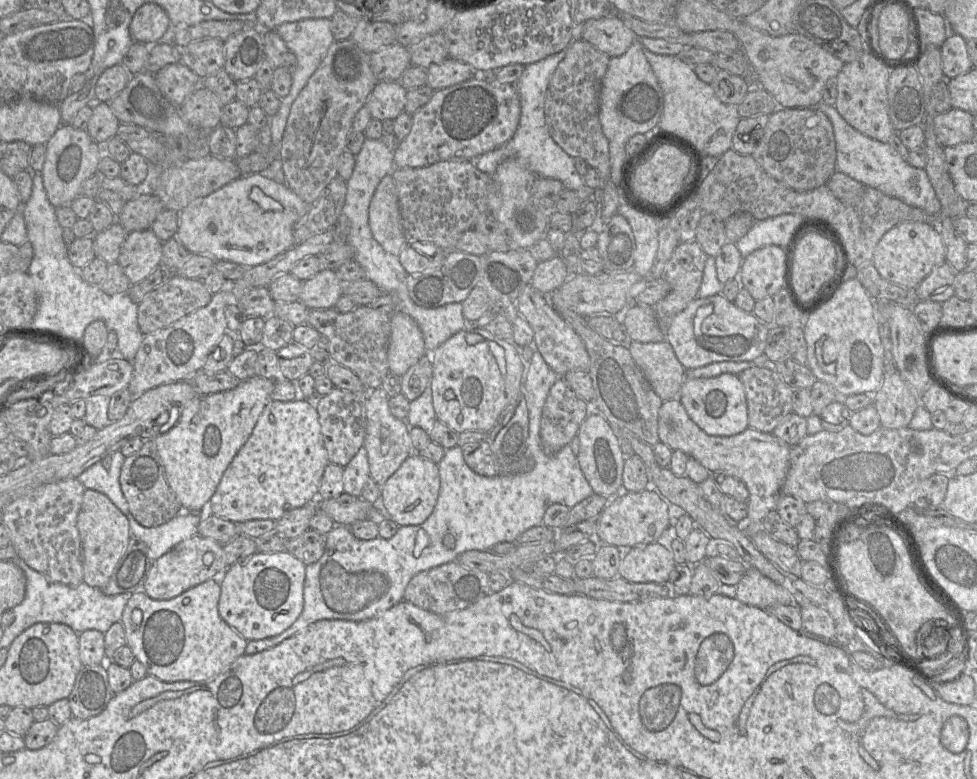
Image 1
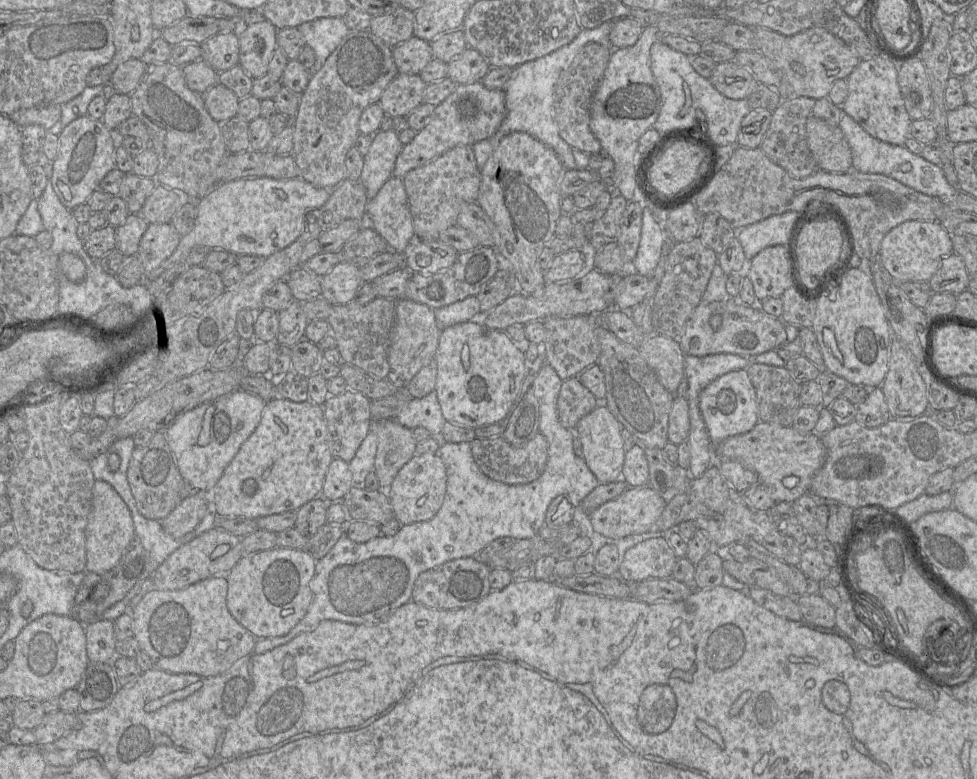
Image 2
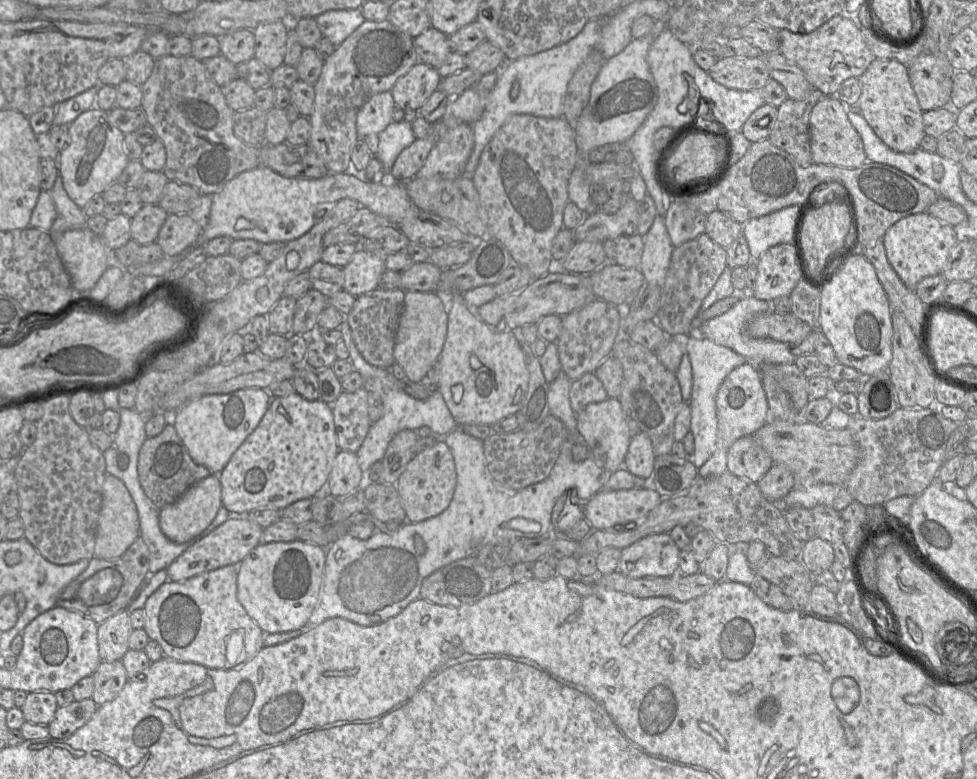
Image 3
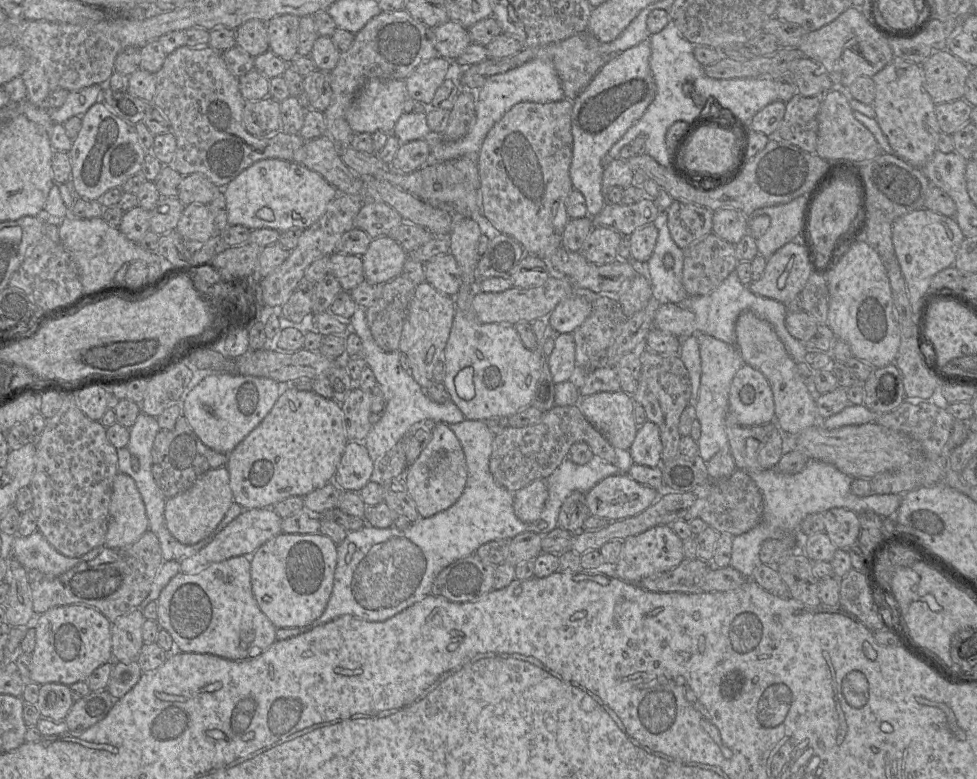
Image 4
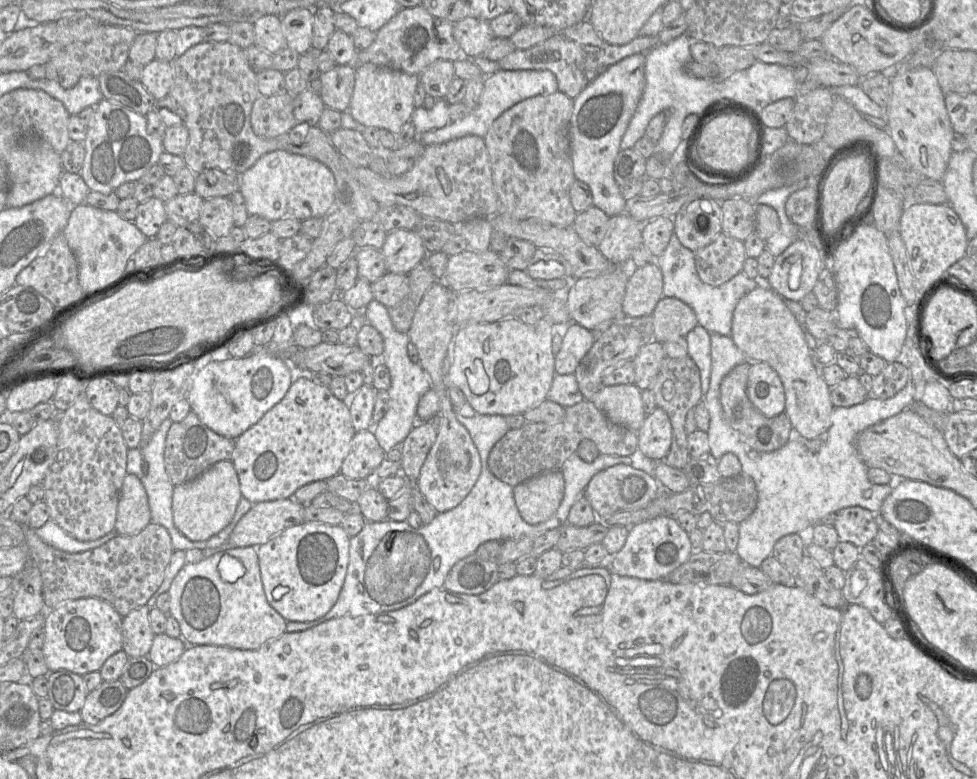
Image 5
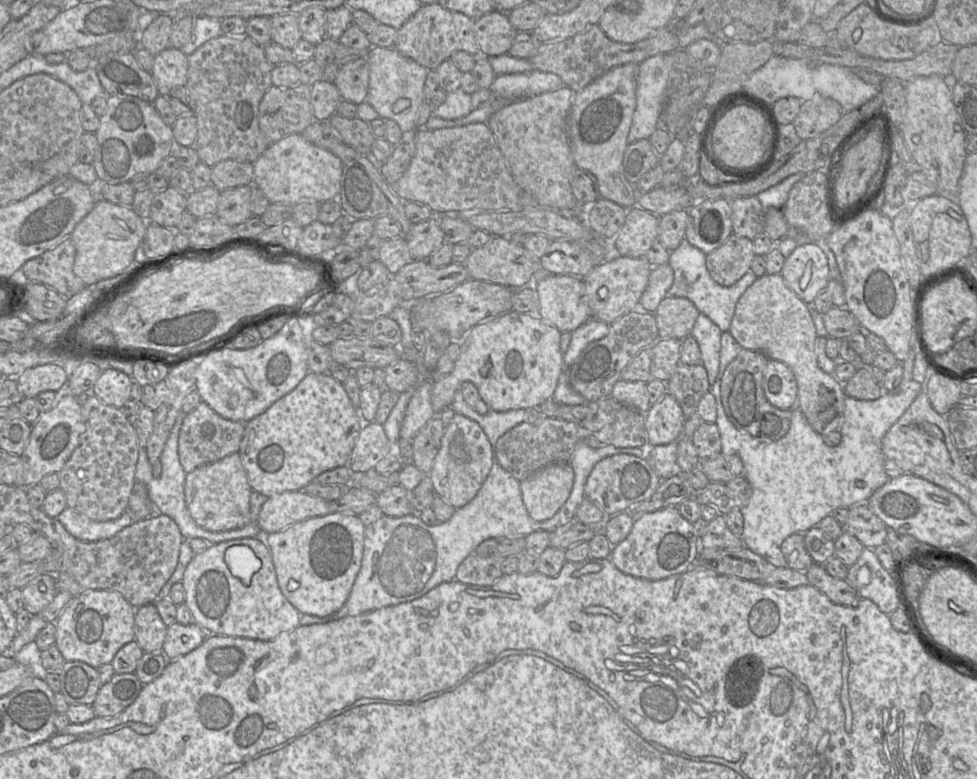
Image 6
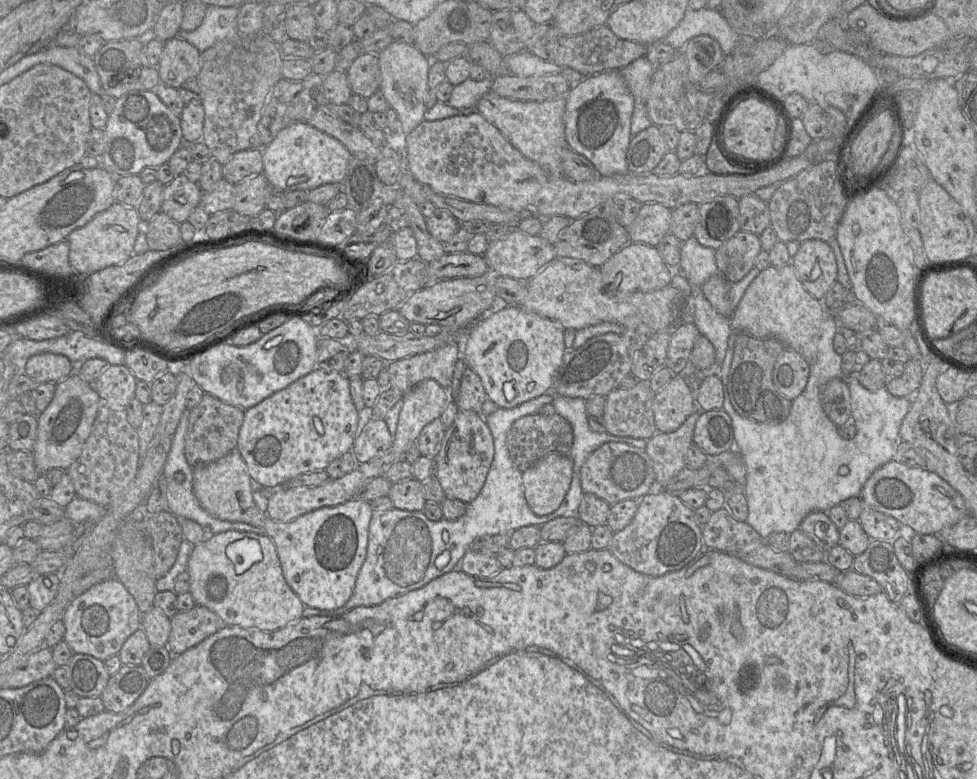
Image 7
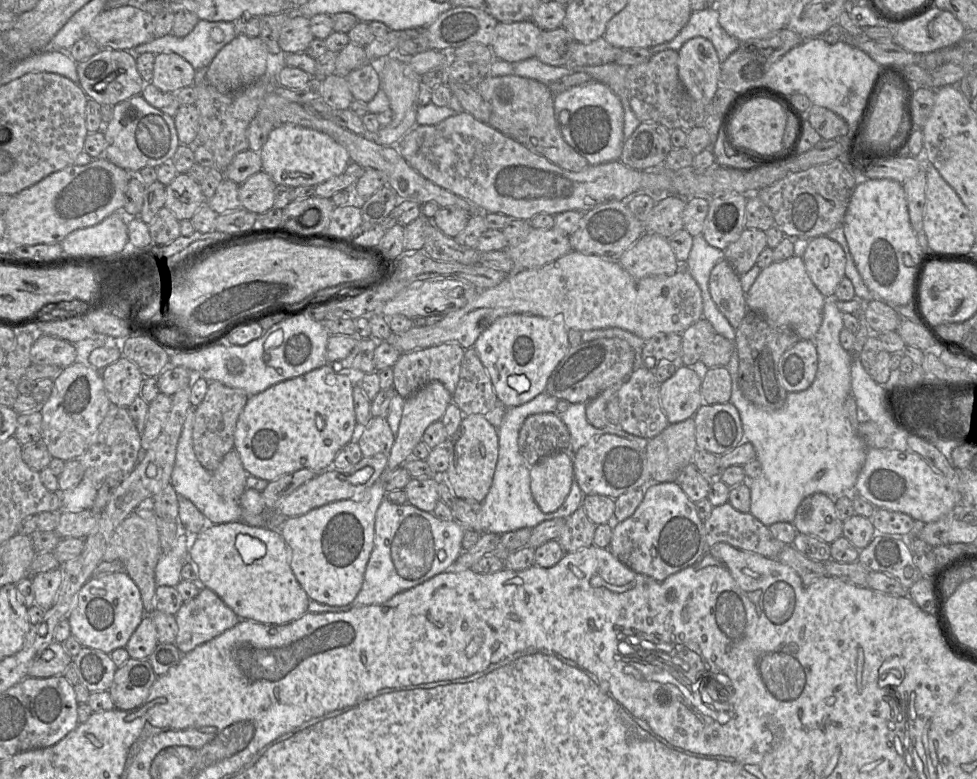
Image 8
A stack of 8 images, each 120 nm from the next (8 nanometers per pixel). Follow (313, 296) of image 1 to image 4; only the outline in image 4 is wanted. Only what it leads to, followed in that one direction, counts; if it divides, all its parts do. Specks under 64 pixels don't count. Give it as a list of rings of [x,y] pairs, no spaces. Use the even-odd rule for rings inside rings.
[[[385,235],[373,239],[361,257],[365,281],[384,284],[402,274],[409,253],[393,238]]]

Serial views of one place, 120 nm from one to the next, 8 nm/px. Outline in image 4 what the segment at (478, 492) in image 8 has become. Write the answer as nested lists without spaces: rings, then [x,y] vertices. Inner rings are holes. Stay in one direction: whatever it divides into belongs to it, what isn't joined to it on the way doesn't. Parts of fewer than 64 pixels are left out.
[[[443,422],[436,423],[432,431],[431,441],[420,453],[415,462],[407,467],[403,477],[406,481],[409,494],[415,501],[417,510],[422,518],[427,518],[446,510],[459,499],[467,480],[467,464],[460,441],[448,424]]]

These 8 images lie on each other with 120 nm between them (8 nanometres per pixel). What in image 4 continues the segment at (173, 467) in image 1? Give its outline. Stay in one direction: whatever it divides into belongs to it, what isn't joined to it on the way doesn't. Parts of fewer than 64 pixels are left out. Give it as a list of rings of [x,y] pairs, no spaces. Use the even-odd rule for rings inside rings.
[[[213,373],[186,396],[183,415],[209,448],[229,454],[270,412],[282,393],[282,384],[266,377]]]

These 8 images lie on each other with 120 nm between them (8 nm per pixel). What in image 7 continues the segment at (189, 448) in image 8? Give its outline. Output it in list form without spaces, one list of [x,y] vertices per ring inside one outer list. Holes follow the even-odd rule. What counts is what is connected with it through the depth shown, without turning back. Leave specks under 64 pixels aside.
[[[186,409],[177,425],[171,448],[166,459],[163,475],[167,481],[167,501],[169,511],[172,512],[179,519],[190,519],[202,525],[209,534],[217,534],[228,530],[249,531],[259,534],[265,534],[263,528],[253,526],[243,522],[230,522],[220,520],[209,514],[199,503],[193,493],[193,468],[188,464],[185,457],[185,435],[188,427],[190,410]]]

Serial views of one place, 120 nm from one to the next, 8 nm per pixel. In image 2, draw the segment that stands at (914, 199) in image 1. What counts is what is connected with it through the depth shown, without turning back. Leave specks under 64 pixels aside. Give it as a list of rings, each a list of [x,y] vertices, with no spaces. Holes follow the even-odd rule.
[[[844,112],[839,127],[852,152],[852,170],[861,173],[886,175],[918,192],[937,198],[949,198],[961,192],[958,187],[948,183],[940,166],[925,160],[921,155],[912,153],[904,145],[889,144],[874,138]]]

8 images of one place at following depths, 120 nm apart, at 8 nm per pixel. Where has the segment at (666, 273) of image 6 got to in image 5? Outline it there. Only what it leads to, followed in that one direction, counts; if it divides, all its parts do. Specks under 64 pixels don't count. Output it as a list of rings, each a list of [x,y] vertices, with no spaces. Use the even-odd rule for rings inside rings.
[[[656,262],[642,267],[630,265],[630,277],[622,302],[622,315],[642,317],[651,315],[663,297],[663,275]]]

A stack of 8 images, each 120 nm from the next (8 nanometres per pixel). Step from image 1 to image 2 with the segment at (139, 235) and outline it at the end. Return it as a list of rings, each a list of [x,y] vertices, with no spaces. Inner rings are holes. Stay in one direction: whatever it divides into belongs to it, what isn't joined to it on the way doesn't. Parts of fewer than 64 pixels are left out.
[[[170,222],[149,224],[139,242],[137,251],[145,273],[151,272],[171,256],[181,237]]]

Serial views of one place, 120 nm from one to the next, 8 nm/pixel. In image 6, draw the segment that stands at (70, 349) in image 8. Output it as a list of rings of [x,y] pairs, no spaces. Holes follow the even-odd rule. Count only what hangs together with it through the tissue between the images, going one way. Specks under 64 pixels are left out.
[[[50,363],[28,368],[15,378],[23,397],[35,398],[44,391],[56,391],[60,396],[69,377],[62,366]]]

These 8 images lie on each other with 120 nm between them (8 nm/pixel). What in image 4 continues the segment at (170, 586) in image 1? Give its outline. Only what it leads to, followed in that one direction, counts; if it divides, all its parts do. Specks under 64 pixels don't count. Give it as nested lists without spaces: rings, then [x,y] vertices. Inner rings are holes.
[[[253,508],[244,511],[231,521],[214,539],[197,553],[181,559],[180,572],[195,573],[210,564],[218,563],[236,556],[250,556],[261,545],[281,531],[282,518],[272,508]]]

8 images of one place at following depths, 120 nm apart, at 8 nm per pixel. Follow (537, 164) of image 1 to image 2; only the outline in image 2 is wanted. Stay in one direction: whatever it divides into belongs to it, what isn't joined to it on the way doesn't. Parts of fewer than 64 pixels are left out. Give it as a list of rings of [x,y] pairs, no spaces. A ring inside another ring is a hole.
[[[607,21],[593,29],[582,28],[581,32],[569,44],[514,68],[513,76],[504,89],[507,108],[505,119],[494,135],[473,144],[477,167],[480,171],[498,147],[501,139],[513,132],[526,132],[552,148],[566,170],[578,169],[573,155],[573,148],[561,138],[554,118],[555,87],[561,74],[567,70],[576,55],[586,44],[596,42],[605,47],[611,47],[609,36],[614,22]]]

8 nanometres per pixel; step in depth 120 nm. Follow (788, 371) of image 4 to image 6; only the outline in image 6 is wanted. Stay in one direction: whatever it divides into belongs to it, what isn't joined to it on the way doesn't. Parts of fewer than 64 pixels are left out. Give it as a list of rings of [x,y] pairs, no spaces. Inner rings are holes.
[[[781,273],[764,274],[747,288],[737,302],[728,332],[742,348],[762,352],[791,369],[798,386],[796,405],[817,433],[824,436],[840,430],[846,398],[843,386],[819,367],[815,351],[817,331],[808,304],[786,284]]]

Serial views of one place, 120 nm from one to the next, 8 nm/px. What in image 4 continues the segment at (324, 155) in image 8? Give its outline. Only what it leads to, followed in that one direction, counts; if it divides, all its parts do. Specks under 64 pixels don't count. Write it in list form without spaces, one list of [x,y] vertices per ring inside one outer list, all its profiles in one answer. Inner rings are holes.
[[[269,158],[254,162],[244,169],[222,191],[227,207],[229,226],[243,225],[250,230],[271,228],[284,233],[292,228],[307,229],[326,211],[327,205],[341,194],[317,172],[294,161]]]

